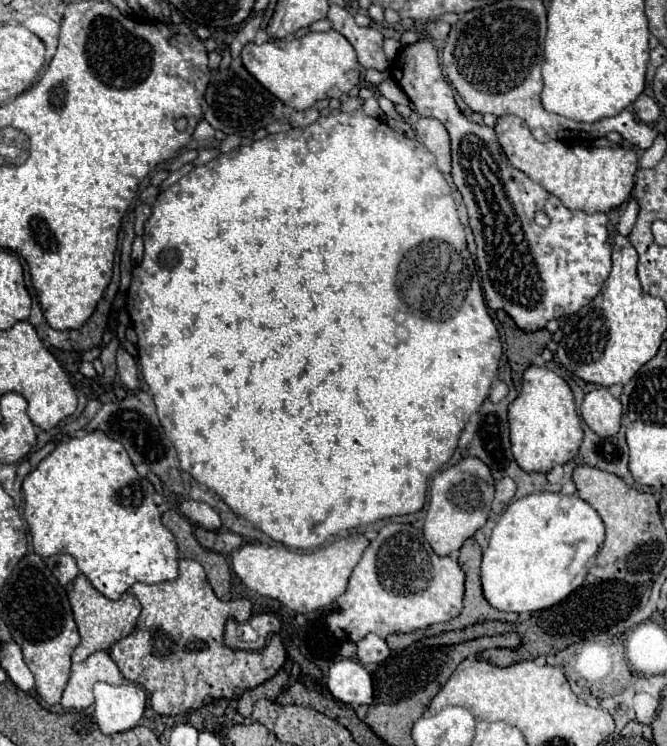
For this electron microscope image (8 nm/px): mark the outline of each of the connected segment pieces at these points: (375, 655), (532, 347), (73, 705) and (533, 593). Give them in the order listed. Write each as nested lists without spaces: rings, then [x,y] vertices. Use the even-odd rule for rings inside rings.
[[[370,633],[366,635],[364,639],[360,639],[358,643],[358,659],[360,663],[382,663],[388,655],[390,655],[390,649],[386,645],[384,639],[380,639],[378,635]]]
[[[504,317],[504,337],[506,337],[506,355],[508,363],[512,367],[512,379],[516,389],[522,383],[524,369],[534,361],[538,353],[546,347],[546,343],[552,339],[552,333],[548,329],[540,329],[534,333],[524,333],[516,327],[516,323],[510,317]]]
[[[96,651],[88,659],[72,665],[70,681],[62,693],[62,707],[66,709],[86,709],[94,703],[92,687],[104,681],[108,685],[122,685],[124,677],[118,665],[112,661],[108,651]]]
[[[532,493],[516,499],[496,523],[488,549],[482,557],[482,591],[486,601],[500,611],[532,613],[548,609],[579,588],[588,573],[588,563],[604,543],[604,523],[596,509],[578,495]]]

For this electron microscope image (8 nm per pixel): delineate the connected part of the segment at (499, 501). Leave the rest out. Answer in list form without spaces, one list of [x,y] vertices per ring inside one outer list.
[[[502,477],[502,479],[496,483],[496,495],[494,495],[494,503],[492,503],[494,513],[504,511],[504,507],[512,501],[514,493],[516,493],[516,483],[514,483],[510,477]]]

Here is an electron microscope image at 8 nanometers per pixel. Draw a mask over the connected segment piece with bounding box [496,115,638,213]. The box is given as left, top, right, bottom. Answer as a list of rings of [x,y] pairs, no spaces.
[[[514,115],[498,119],[496,135],[510,163],[524,171],[532,181],[540,183],[548,193],[556,195],[572,211],[606,213],[612,211],[612,207],[620,207],[632,195],[638,155],[630,147],[570,147],[562,141],[540,143],[530,135],[528,125]]]

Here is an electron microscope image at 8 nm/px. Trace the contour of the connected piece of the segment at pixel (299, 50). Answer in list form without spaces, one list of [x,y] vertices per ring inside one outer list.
[[[328,31],[328,33],[308,33],[300,39],[280,39],[280,41],[268,41],[262,45],[256,43],[248,43],[242,49],[242,65],[268,89],[272,91],[272,95],[276,95],[280,101],[288,103],[288,107],[292,109],[310,109],[316,101],[320,99],[340,99],[342,95],[346,95],[350,89],[354,89],[360,83],[360,63],[356,59],[356,51],[354,47],[346,41],[346,37],[342,37],[336,31]]]

